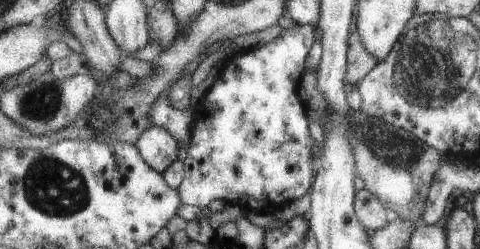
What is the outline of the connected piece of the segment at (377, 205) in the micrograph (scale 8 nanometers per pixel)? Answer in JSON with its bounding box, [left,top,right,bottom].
[355,189,392,231]

